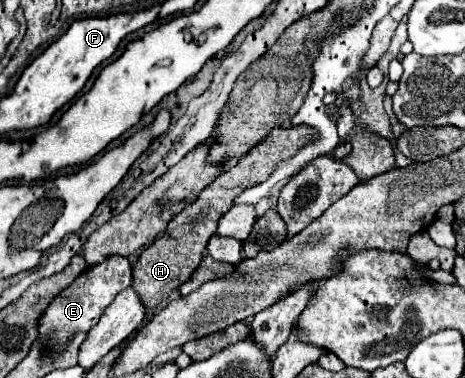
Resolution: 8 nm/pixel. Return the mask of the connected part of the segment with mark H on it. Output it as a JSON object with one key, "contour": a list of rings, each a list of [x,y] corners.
{"contour":[[[307,124],[289,126],[289,128],[287,126],[275,128],[263,142],[259,142],[245,156],[241,156],[229,170],[223,172],[223,176],[219,176],[215,182],[211,182],[199,194],[199,198],[193,204],[189,204],[185,210],[181,210],[169,222],[169,226],[165,230],[165,236],[157,238],[151,246],[147,246],[139,254],[137,264],[133,266],[131,288],[139,294],[141,304],[145,306],[145,316],[149,316],[163,300],[169,298],[169,294],[173,290],[177,290],[183,282],[189,280],[189,276],[195,272],[201,258],[205,256],[207,242],[215,234],[215,228],[217,228],[217,222],[219,222],[221,214],[225,214],[233,206],[233,200],[243,190],[265,182],[273,174],[273,170],[279,166],[279,162],[285,162],[285,160],[293,158],[315,136],[317,136],[315,128],[311,128]]]}

